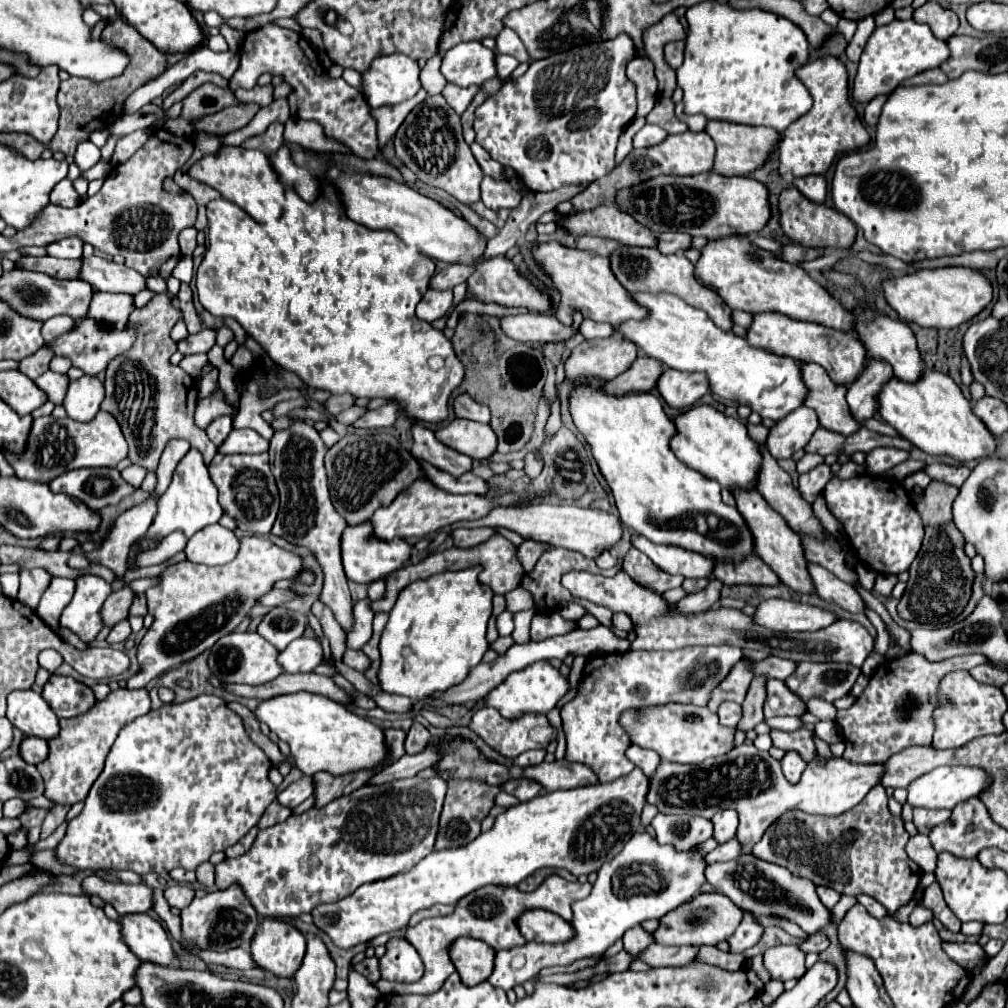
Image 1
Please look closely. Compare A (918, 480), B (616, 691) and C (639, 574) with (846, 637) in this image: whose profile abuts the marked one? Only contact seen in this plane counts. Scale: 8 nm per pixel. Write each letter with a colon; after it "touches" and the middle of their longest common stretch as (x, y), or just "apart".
A: apart
B: touches (692, 645)
C: touches (640, 583)

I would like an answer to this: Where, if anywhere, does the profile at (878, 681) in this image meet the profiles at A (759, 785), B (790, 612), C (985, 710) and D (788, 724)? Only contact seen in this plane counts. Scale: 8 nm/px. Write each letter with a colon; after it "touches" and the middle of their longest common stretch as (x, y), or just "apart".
A: touches (860, 763)
B: apart
C: touches (947, 674)
D: apart

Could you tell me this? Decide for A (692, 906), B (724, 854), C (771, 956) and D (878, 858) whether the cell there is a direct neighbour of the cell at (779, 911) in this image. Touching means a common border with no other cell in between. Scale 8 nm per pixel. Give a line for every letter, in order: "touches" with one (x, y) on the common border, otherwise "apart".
A: touches (730, 900)
B: touches (725, 860)
C: apart
D: touches (784, 868)

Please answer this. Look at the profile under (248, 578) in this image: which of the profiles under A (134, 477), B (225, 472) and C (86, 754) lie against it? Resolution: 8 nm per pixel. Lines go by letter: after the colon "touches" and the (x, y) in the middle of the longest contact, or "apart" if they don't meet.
A: apart
B: touches (254, 533)
C: touches (135, 689)

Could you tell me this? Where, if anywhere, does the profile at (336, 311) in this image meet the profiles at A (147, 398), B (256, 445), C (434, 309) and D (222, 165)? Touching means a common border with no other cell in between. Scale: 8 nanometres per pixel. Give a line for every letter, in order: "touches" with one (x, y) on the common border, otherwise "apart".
A: apart
B: apart
C: touches (416, 307)
D: touches (242, 209)

